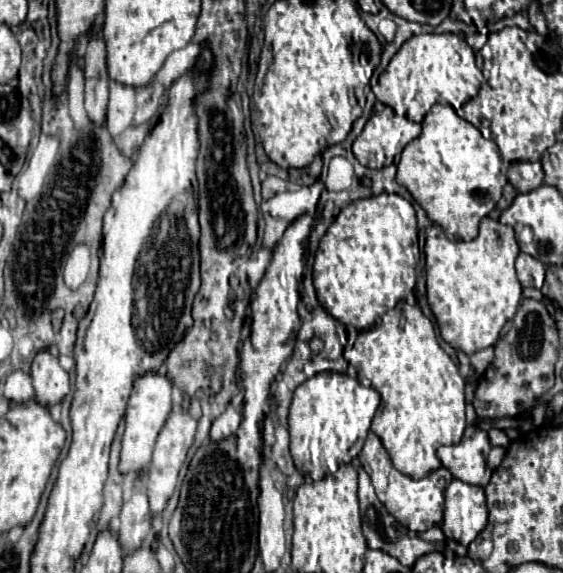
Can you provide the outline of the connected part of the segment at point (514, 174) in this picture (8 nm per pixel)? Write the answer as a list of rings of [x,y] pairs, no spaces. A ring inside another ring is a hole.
[[[539,161],[511,163],[507,171],[507,179],[519,193],[529,193],[543,185],[543,167]]]

